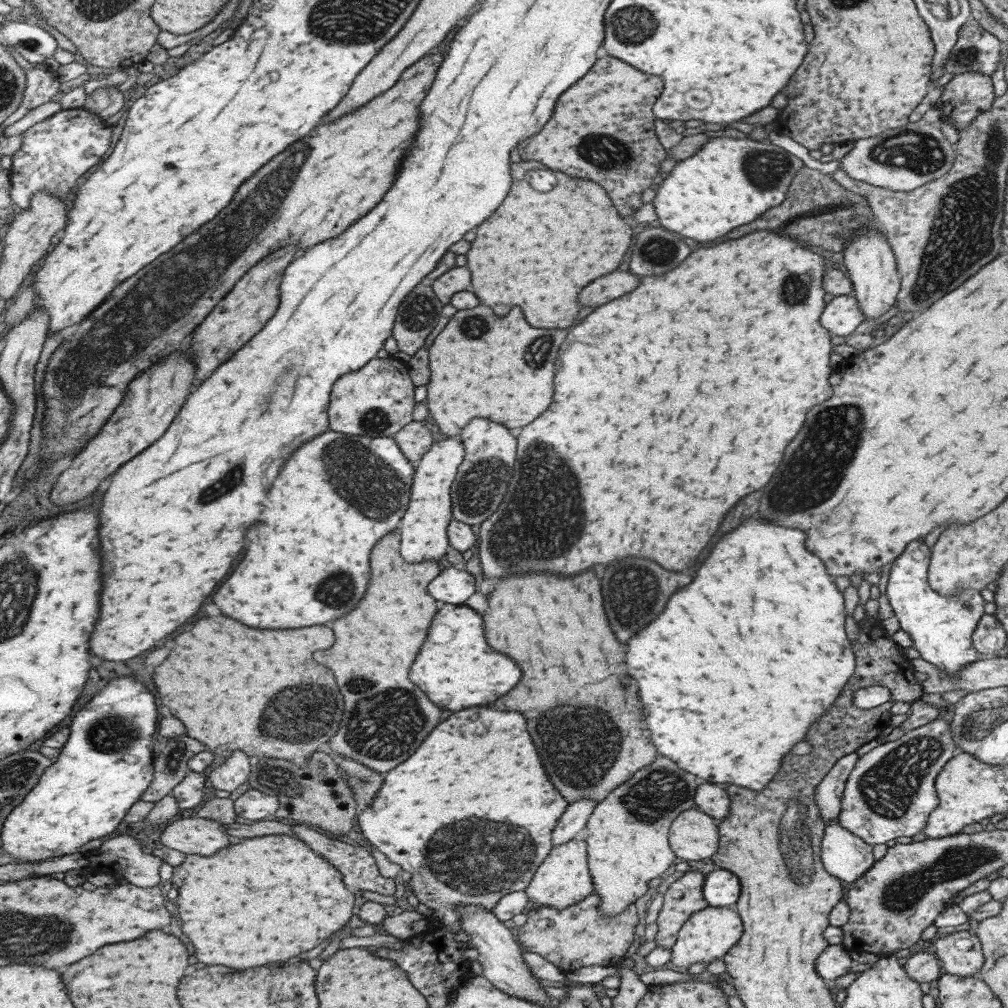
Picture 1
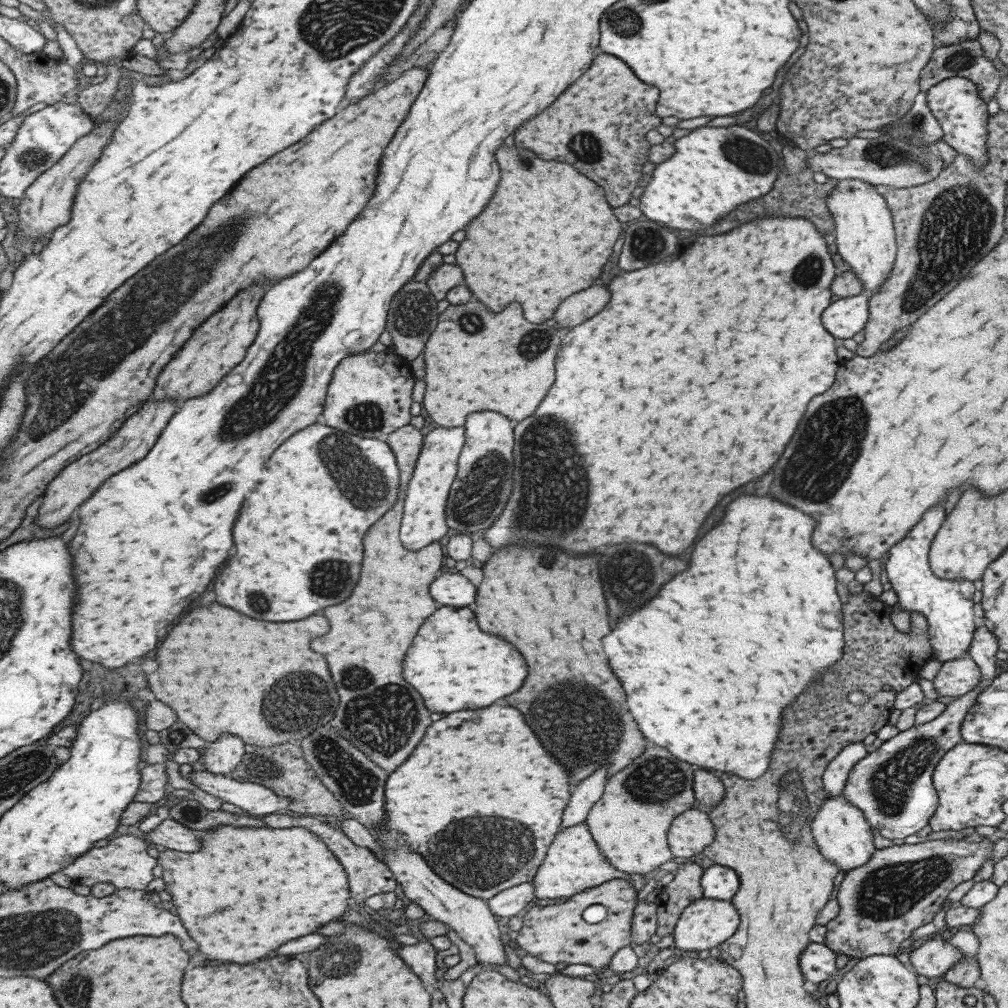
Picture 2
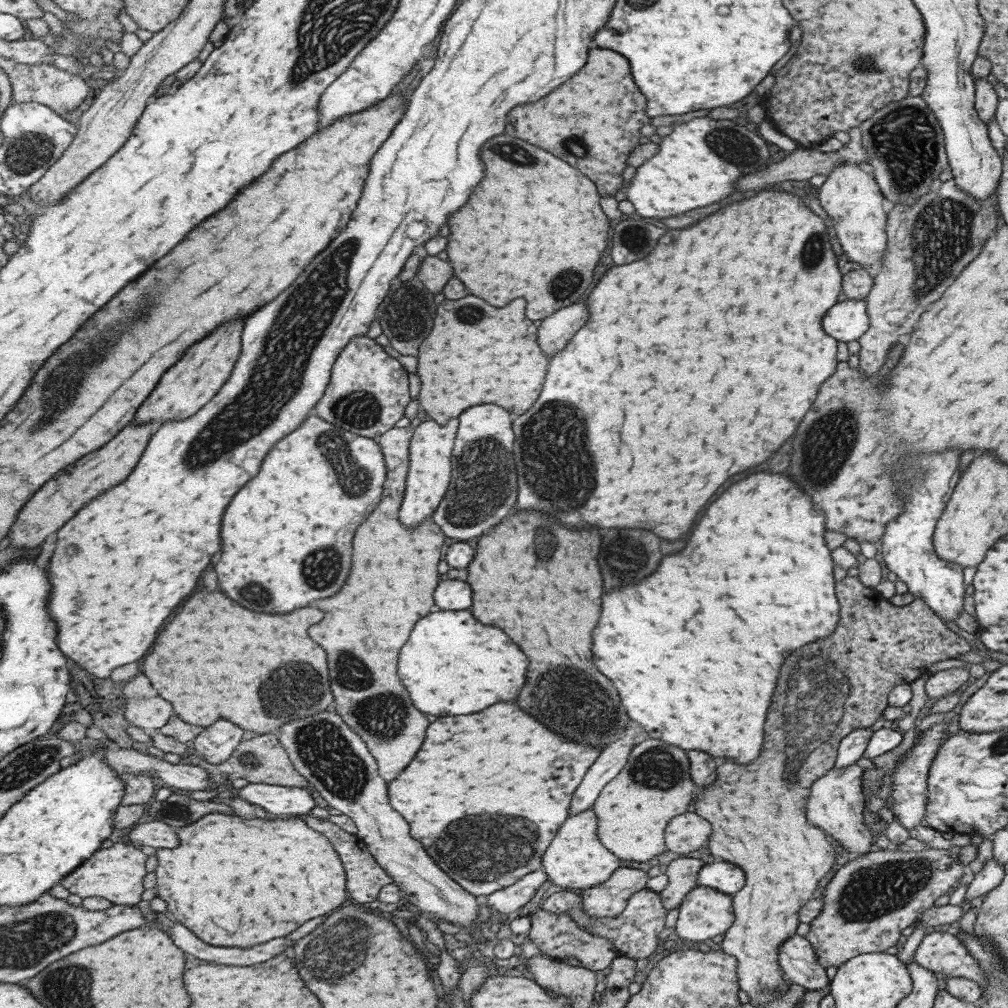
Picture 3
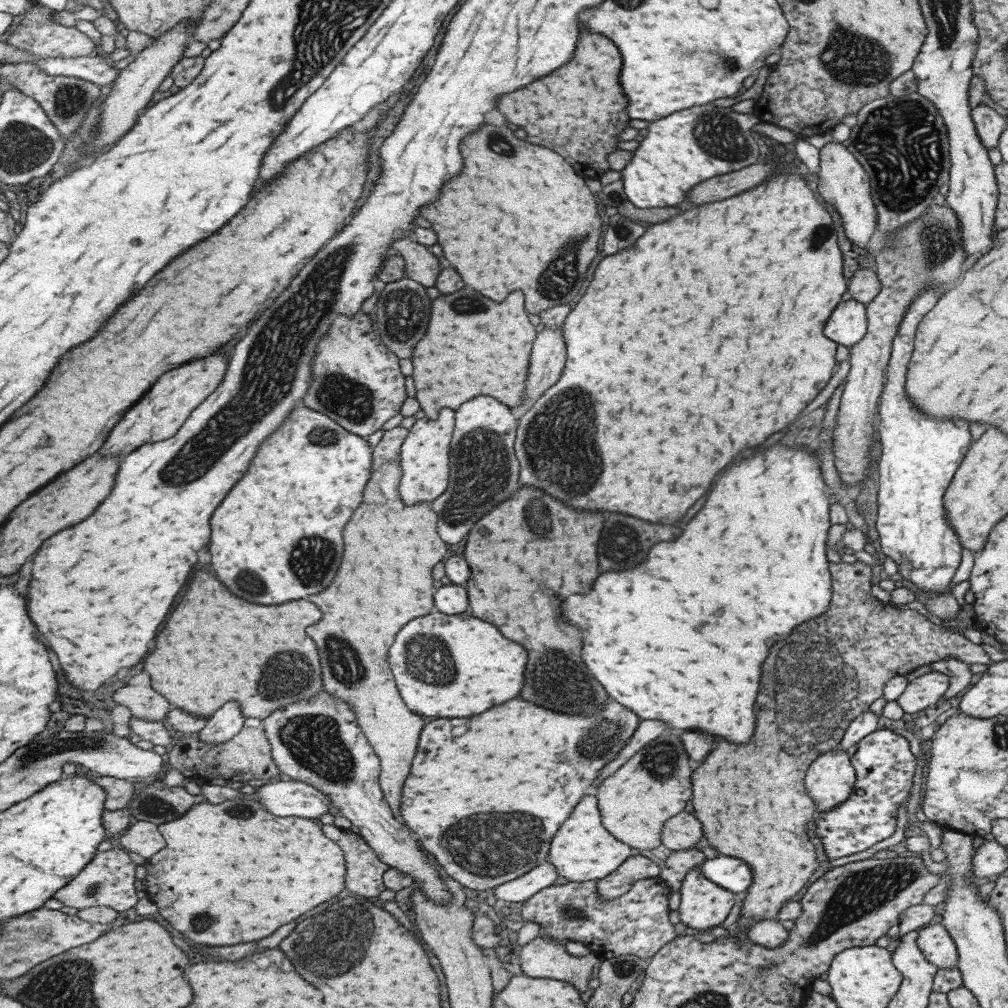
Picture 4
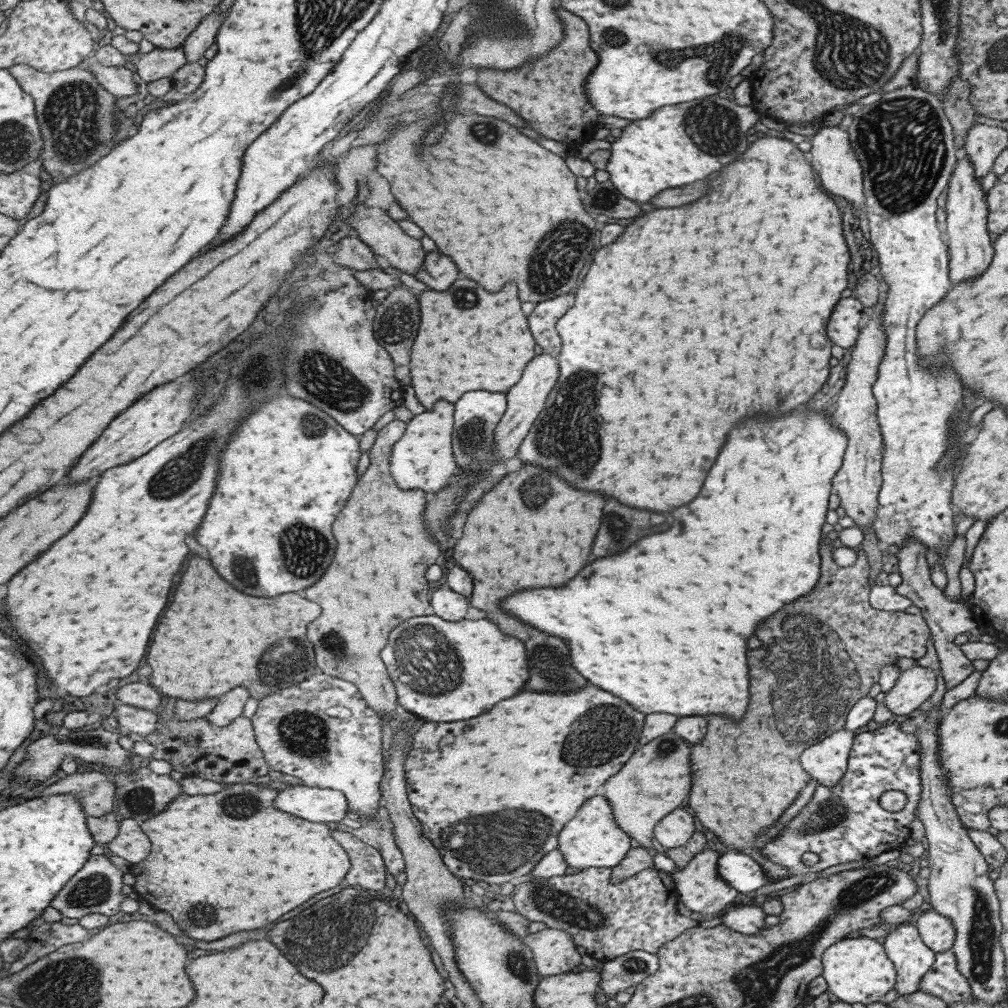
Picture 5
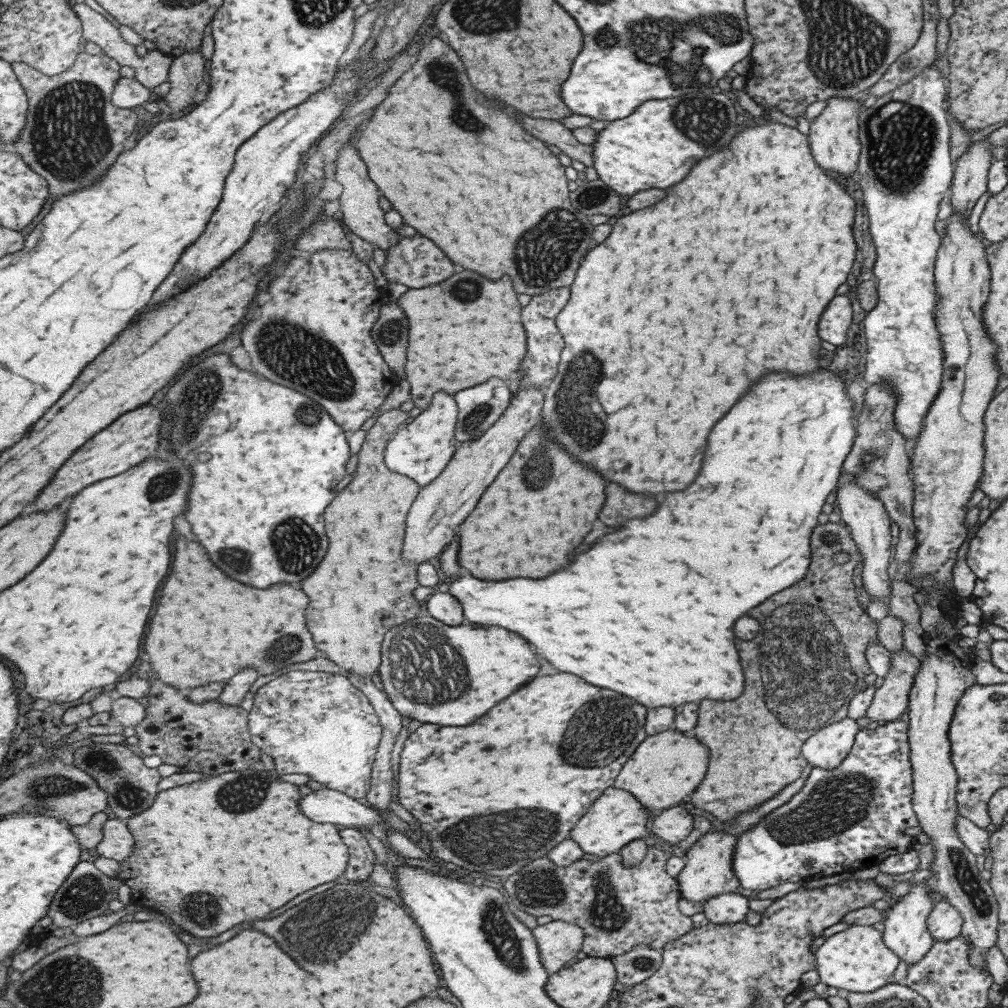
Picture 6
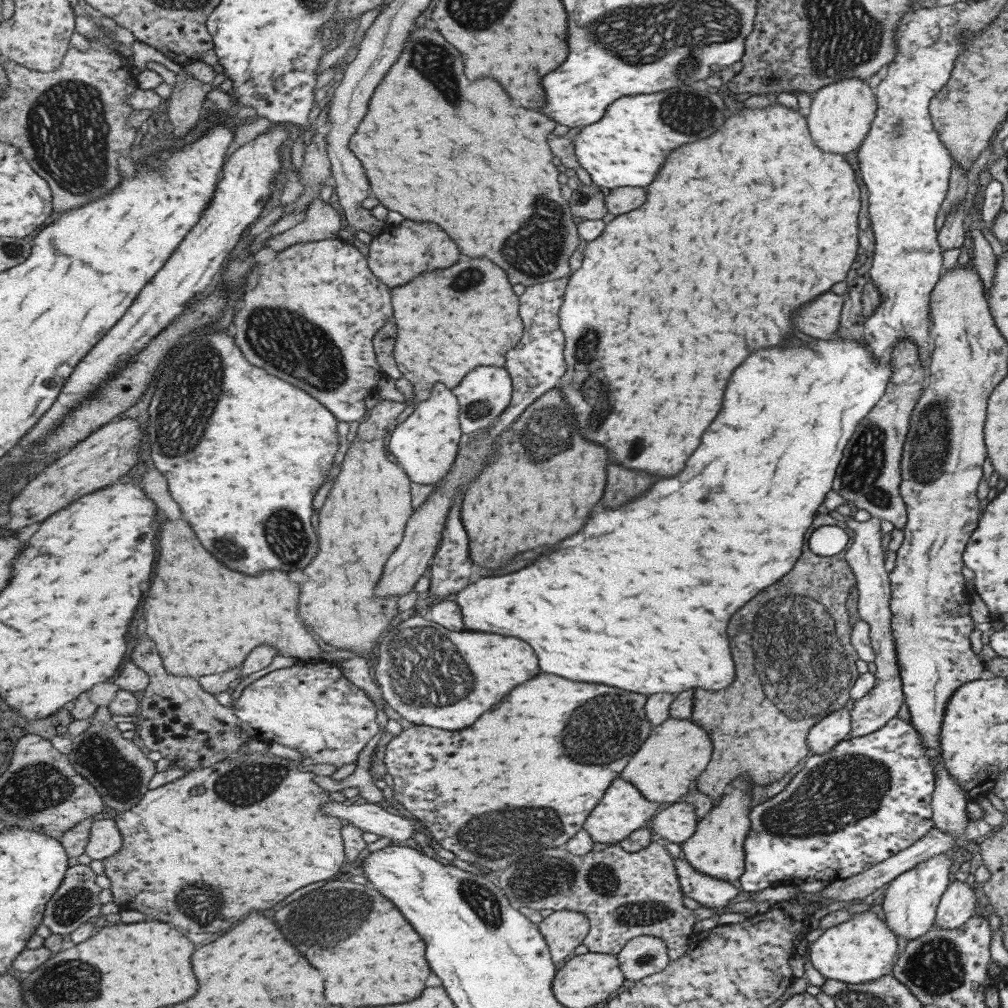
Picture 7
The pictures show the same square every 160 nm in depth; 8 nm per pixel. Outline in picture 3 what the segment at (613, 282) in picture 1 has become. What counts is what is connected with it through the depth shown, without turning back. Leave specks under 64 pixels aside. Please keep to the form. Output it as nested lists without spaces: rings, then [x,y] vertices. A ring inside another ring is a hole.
[[[571,304],[550,314],[541,322],[541,352],[549,358],[569,342],[573,332],[587,320],[583,304]]]

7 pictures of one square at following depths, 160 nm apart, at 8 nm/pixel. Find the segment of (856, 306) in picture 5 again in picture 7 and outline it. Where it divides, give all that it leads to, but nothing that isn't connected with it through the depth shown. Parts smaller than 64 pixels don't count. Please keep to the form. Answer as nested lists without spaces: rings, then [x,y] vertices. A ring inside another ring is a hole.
[[[833,292],[821,294],[813,302],[807,302],[793,314],[793,326],[813,338],[827,340],[831,334],[838,332],[839,310],[841,310],[841,298]]]

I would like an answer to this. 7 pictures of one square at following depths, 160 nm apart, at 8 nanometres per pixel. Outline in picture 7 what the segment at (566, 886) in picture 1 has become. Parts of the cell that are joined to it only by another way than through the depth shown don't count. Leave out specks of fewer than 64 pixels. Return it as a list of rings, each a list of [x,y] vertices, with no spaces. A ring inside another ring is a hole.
[[[615,777],[611,786],[605,789],[601,800],[592,808],[588,818],[582,824],[582,829],[592,838],[593,842],[605,842],[605,844],[618,843],[621,839],[629,836],[634,830],[645,826],[645,822],[650,821],[659,808],[658,802],[653,802],[643,798],[638,790],[623,778]]]

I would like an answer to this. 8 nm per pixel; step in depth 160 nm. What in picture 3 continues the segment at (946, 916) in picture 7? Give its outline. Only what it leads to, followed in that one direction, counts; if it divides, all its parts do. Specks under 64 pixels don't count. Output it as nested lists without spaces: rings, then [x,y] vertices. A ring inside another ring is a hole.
[[[944,928],[924,935],[912,960],[932,973],[941,972],[948,977],[972,980],[978,984],[981,992],[986,985],[977,961],[968,953],[962,942]]]

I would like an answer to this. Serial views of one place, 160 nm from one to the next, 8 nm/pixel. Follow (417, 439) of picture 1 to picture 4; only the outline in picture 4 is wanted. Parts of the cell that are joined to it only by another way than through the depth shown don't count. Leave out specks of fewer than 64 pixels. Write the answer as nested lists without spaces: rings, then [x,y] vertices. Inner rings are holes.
[[[401,426],[392,428],[384,433],[374,448],[372,480],[365,489],[365,506],[353,514],[353,522],[345,528],[345,562],[341,564],[341,572],[337,574],[337,582],[325,590],[325,594],[315,594],[309,598],[317,602],[321,610],[325,610],[325,618],[309,628],[317,646],[321,646],[321,664],[325,666],[325,682],[323,688],[327,692],[349,702],[357,713],[358,721],[364,730],[369,742],[372,743],[376,753],[380,755],[382,771],[380,783],[389,801],[389,806],[395,810],[397,820],[401,821],[401,798],[403,798],[403,784],[405,778],[411,774],[411,764],[419,736],[425,728],[425,720],[419,714],[413,714],[407,703],[403,702],[400,688],[397,688],[395,676],[389,666],[389,648],[395,642],[399,630],[419,616],[427,616],[431,612],[438,612],[436,599],[433,598],[438,591],[433,580],[433,568],[445,558],[447,543],[441,538],[437,511],[430,501],[421,501],[409,506],[400,491],[403,478],[401,464],[402,446],[404,445],[410,429]]]

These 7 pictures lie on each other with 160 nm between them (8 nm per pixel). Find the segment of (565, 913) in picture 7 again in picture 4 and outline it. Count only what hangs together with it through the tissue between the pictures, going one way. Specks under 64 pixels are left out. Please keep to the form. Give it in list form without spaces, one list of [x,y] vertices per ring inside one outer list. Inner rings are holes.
[[[541,936],[523,945],[519,952],[519,966],[523,974],[532,976],[533,978],[550,978],[569,983],[573,985],[583,997],[589,994],[587,981],[589,980],[589,976],[591,976],[591,972],[593,972],[593,968],[597,966],[597,962],[600,962],[600,960],[594,954],[589,953],[585,956],[571,956],[565,951],[564,945],[559,941],[546,939]]]

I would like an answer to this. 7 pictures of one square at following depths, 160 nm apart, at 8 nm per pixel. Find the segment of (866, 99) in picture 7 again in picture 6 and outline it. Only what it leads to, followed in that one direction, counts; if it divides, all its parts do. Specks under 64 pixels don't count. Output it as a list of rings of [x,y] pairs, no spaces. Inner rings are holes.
[[[858,96],[829,97],[825,108],[809,121],[806,139],[817,166],[825,170],[837,170],[839,176],[849,176],[855,172],[860,151],[857,120],[861,109],[863,106]]]

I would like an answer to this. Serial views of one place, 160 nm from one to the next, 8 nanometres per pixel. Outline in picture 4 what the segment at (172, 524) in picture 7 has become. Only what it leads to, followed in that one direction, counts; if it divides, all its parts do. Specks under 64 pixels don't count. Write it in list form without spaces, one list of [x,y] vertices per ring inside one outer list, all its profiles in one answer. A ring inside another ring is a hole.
[[[201,570],[161,630],[157,648],[145,660],[145,670],[153,678],[153,688],[175,708],[209,719],[225,702],[241,700],[247,718],[263,720],[288,704],[323,693],[319,650],[307,634],[307,628],[321,618],[319,606],[309,600],[285,606],[251,604]],[[273,642],[281,642],[277,652],[273,652]]]

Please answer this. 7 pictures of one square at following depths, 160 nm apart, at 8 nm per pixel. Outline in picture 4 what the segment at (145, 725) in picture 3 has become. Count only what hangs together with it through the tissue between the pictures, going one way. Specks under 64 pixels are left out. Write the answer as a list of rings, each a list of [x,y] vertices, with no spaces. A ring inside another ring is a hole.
[[[124,685],[113,694],[113,700],[131,710],[132,716],[143,720],[165,721],[173,704],[149,686]]]

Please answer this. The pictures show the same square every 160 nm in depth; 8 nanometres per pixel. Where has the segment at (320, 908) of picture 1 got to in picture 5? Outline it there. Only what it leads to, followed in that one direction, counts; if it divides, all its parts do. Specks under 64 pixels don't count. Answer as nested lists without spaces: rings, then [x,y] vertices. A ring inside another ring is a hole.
[[[244,781],[243,783],[225,785],[222,791],[215,794],[191,796],[183,793],[177,796],[161,814],[158,814],[159,816],[143,822],[143,829],[147,831],[148,837],[152,839],[152,852],[144,861],[132,863],[129,868],[129,872],[136,878],[133,885],[135,896],[147,902],[153,908],[161,908],[161,910],[169,912],[175,918],[175,922],[181,926],[181,930],[187,932],[191,938],[213,942],[213,940],[221,940],[221,938],[225,938],[225,936],[229,936],[233,932],[265,928],[267,924],[277,922],[283,914],[295,910],[297,906],[301,906],[303,902],[313,898],[315,894],[339,886],[341,880],[345,879],[352,869],[352,859],[346,848],[332,835],[332,825],[328,823],[315,824],[315,822],[297,818],[293,814],[287,814],[287,812],[275,808],[275,798],[279,794],[280,791],[275,788]]]

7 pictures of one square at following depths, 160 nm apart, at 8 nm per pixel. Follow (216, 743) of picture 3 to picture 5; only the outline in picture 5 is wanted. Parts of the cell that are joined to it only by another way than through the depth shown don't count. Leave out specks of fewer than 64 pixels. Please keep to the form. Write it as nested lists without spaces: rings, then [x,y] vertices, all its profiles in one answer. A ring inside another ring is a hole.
[[[237,686],[237,690],[231,690],[229,694],[224,694],[224,696],[225,698],[218,698],[217,706],[208,716],[208,719],[218,727],[227,726],[229,723],[235,722],[236,718],[241,717],[243,708],[245,708],[245,704],[252,697],[252,694],[247,688]]]

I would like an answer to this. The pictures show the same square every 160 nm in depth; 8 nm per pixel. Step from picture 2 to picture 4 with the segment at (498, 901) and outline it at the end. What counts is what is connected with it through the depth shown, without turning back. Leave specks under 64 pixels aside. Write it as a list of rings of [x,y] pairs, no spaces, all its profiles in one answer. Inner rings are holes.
[[[545,861],[528,873],[493,888],[493,896],[506,902],[522,903],[542,888],[551,885],[557,876],[554,866],[549,861]]]

